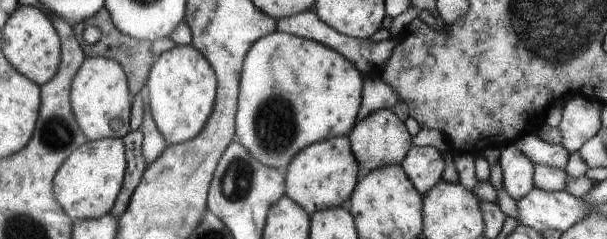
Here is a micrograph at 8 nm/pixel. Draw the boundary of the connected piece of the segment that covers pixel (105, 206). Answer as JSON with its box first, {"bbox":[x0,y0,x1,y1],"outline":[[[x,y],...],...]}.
{"bbox":[53,137,127,220],"outline":[[[105,137],[87,141],[61,164],[53,178],[53,194],[65,214],[73,220],[96,219],[111,212],[127,168],[123,138]]]}

